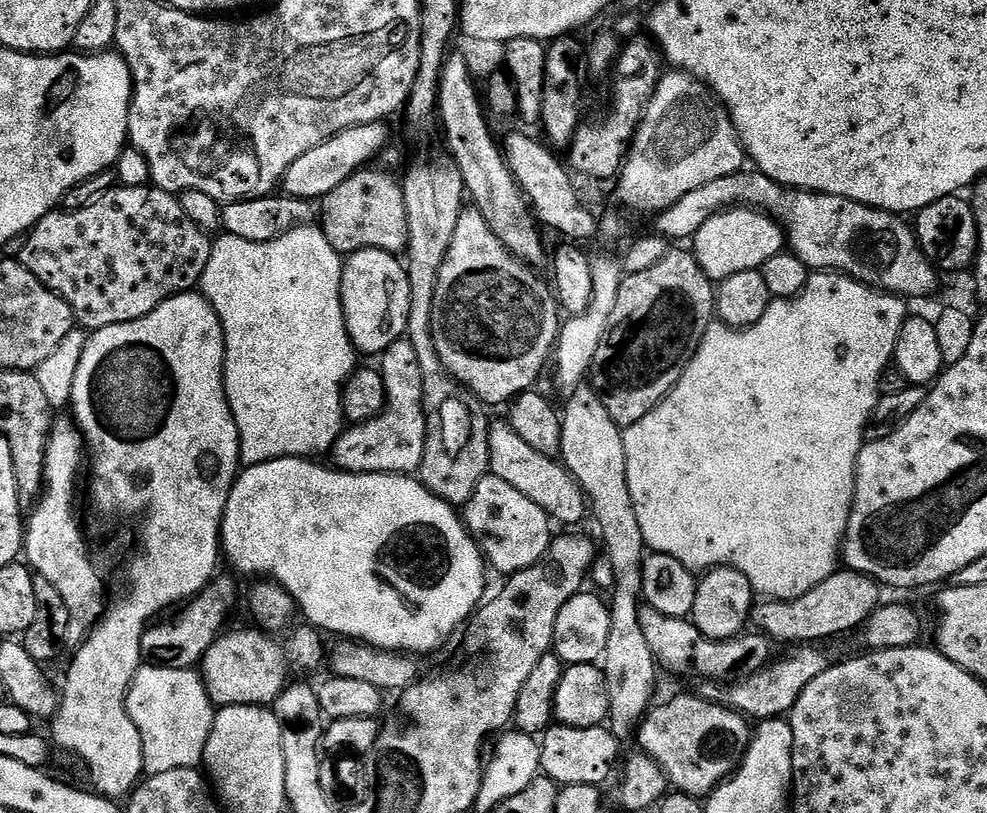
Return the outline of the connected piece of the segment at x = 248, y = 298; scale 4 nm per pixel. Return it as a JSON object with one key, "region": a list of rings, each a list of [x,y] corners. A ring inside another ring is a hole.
{"region":[[[319,223],[301,225],[292,232],[280,236],[270,242],[258,243],[250,239],[240,238],[228,233],[219,235],[212,245],[210,262],[204,271],[202,292],[209,301],[217,304],[217,312],[224,323],[222,335],[226,345],[224,362],[225,387],[230,393],[232,412],[236,415],[236,424],[240,427],[240,458],[245,465],[261,464],[267,460],[277,460],[283,456],[302,456],[305,458],[319,457],[319,452],[331,453],[336,440],[346,428],[346,408],[342,403],[340,387],[349,383],[350,377],[357,371],[356,356],[358,350],[352,342],[345,322],[343,301],[343,265],[344,258],[333,246],[327,233]]]}

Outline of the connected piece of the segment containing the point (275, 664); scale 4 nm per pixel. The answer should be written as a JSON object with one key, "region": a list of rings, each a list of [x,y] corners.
{"region":[[[259,627],[225,631],[210,646],[202,661],[202,674],[217,705],[272,706],[290,683],[288,656],[275,635]]]}

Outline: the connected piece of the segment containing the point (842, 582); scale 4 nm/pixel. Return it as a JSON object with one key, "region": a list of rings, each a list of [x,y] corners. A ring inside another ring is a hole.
{"region":[[[837,570],[818,586],[793,600],[765,599],[754,608],[754,624],[763,635],[779,640],[800,640],[796,642],[824,642],[831,636],[859,629],[881,607],[881,585],[871,576],[851,570]]]}

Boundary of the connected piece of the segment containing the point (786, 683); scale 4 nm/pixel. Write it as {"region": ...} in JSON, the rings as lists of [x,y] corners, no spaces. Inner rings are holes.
{"region":[[[800,646],[793,656],[788,656],[785,660],[773,659],[765,668],[753,672],[751,676],[743,677],[731,685],[732,688],[722,697],[723,703],[727,707],[751,718],[753,721],[775,720],[791,713],[802,690],[818,678],[830,666],[830,659],[823,652],[820,646]]]}

